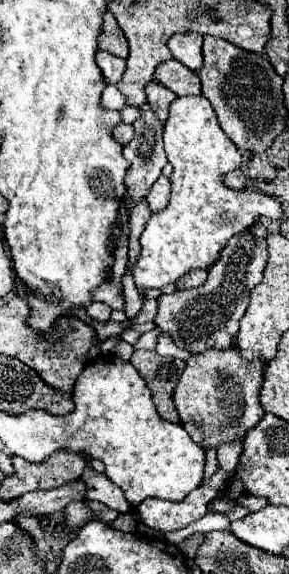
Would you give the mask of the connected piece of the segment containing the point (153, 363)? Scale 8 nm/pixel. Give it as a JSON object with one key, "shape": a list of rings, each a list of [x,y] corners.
{"shape":[[[134,350],[130,362],[152,390],[152,400],[158,408],[158,414],[168,422],[178,422],[178,412],[174,410],[172,392],[174,386],[178,384],[178,378],[186,362],[176,358],[166,358],[148,350]]]}

